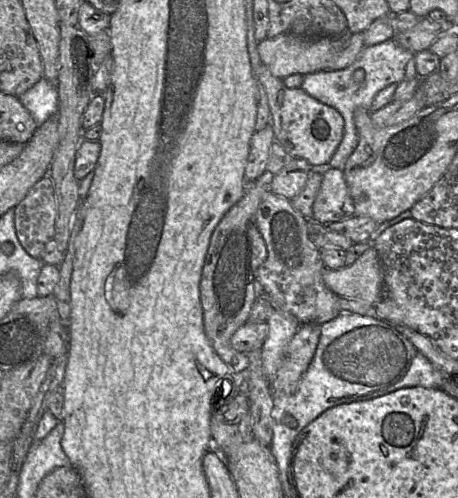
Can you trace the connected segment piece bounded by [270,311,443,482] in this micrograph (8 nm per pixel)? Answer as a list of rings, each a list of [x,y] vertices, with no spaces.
[[[341,311],[337,317],[321,325],[316,352],[295,393],[285,397],[273,397],[273,438],[270,450],[278,465],[281,481],[283,482],[283,477],[288,477],[289,460],[296,437],[326,410],[340,404],[372,400],[402,388],[442,388],[442,383],[442,372],[394,325],[378,318]]]

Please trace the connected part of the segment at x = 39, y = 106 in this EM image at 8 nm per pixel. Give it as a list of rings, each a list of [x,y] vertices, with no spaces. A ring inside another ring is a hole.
[[[42,77],[33,87],[19,96],[19,100],[30,112],[37,127],[52,115],[58,114],[57,86],[45,77]]]

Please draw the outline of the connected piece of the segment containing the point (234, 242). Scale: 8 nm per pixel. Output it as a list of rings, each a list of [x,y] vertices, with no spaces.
[[[268,177],[245,182],[242,197],[224,214],[211,234],[200,278],[205,334],[218,356],[237,373],[247,369],[249,359],[246,353],[232,348],[230,339],[239,327],[248,322],[258,295],[256,272],[266,259],[267,249],[257,227],[256,212],[267,189]]]

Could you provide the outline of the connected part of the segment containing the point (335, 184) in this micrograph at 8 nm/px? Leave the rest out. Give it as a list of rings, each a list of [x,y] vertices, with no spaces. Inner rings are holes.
[[[329,167],[322,174],[320,189],[312,206],[312,220],[328,224],[354,215],[354,203],[343,170]]]

